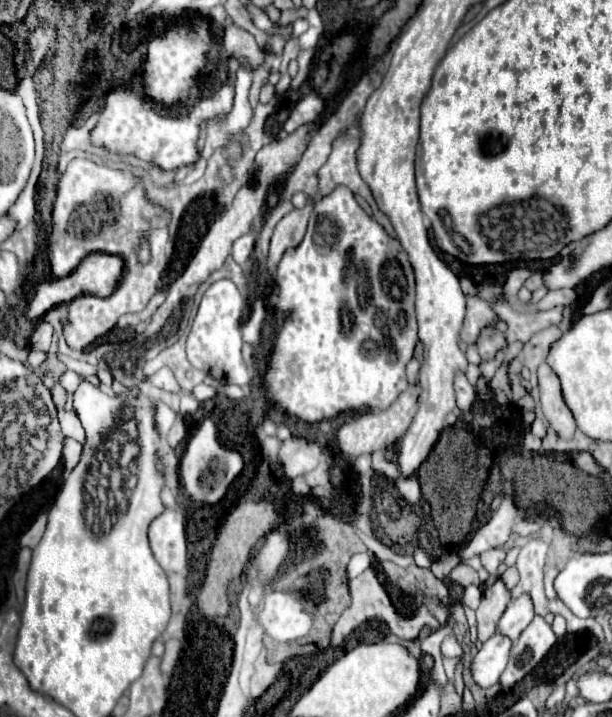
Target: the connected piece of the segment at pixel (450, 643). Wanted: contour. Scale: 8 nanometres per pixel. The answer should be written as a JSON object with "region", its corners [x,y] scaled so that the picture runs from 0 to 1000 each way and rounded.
{"region":[[[740,886],[727,888],[727,894],[724,894],[724,900],[721,900],[721,908],[724,908],[727,916],[753,916],[753,914],[757,914],[757,908],[753,908],[753,902],[750,902],[750,897],[743,894]]]}

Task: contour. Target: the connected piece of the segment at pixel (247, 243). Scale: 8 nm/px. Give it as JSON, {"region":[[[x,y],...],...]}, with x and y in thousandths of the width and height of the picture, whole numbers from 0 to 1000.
{"region":[[[404,325],[397,331],[391,331],[384,339],[381,339],[381,347],[377,347],[377,358],[384,361],[384,367],[391,370],[400,370],[413,353],[413,344],[417,344],[417,328],[413,325]]]}

